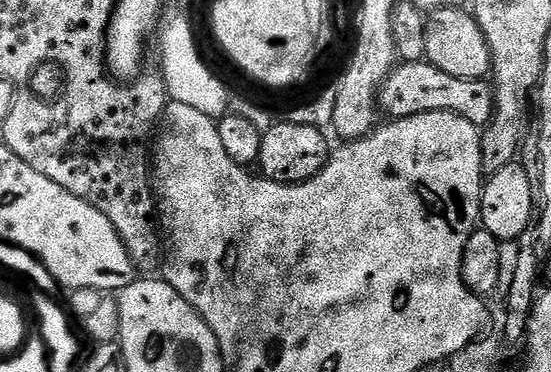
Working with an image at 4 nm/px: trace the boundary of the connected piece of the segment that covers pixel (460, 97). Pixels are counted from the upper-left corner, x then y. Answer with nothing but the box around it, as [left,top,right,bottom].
[378,59,494,127]

